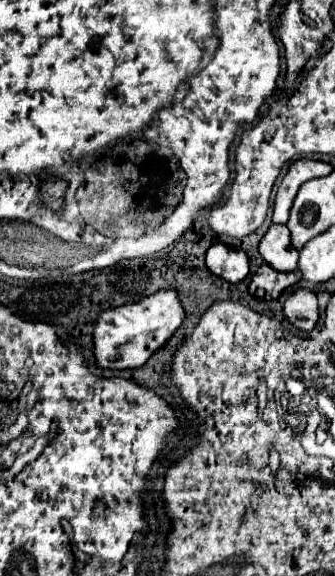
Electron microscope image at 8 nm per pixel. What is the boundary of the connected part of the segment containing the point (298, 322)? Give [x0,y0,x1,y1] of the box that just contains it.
[283,288,319,332]

